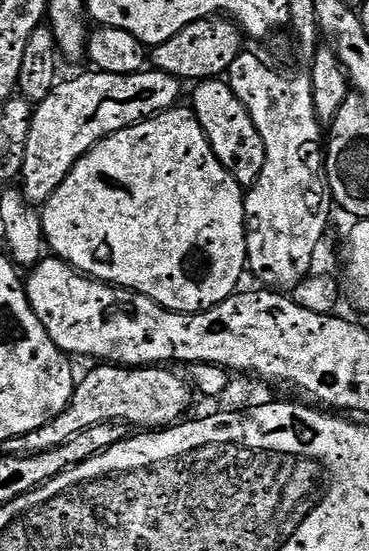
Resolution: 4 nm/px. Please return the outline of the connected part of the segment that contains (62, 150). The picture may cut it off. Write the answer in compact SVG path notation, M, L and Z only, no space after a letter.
M157 68L129 75L90 72L72 81L60 80L55 90L34 106L21 174L23 198L32 206L46 205L69 171L97 142L180 104L179 78L162 73Z

